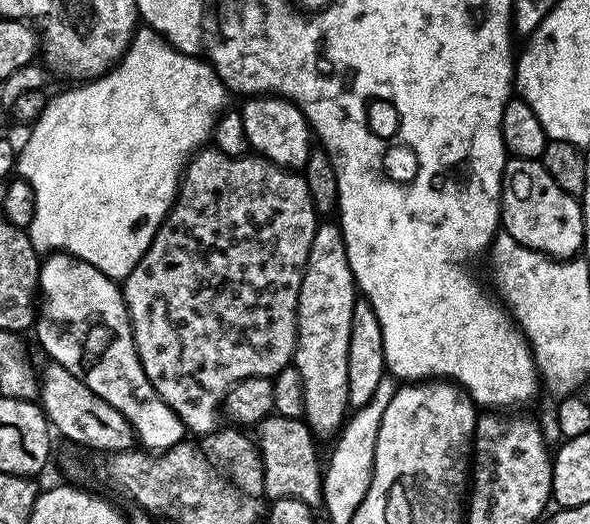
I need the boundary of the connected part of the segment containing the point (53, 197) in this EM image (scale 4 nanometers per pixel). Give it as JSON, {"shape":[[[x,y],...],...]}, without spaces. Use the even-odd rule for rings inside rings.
{"shape":[[[150,27],[136,28],[127,52],[119,58],[114,67],[100,77],[76,85],[79,85],[76,89],[67,89],[64,93],[59,93],[56,97],[52,96],[48,100],[43,114],[30,126],[31,134],[28,135],[27,142],[21,145],[17,153],[18,176],[30,183],[35,196],[35,210],[29,226],[29,236],[39,254],[50,255],[56,251],[67,253],[71,257],[97,267],[97,271],[101,271],[112,281],[121,283],[131,274],[133,267],[137,267],[137,263],[153,243],[161,223],[175,203],[175,195],[179,191],[183,171],[188,161],[208,144],[215,127],[215,120],[219,118],[220,113],[224,112],[228,104],[226,101],[229,90],[206,60],[173,48],[161,34]]]}

